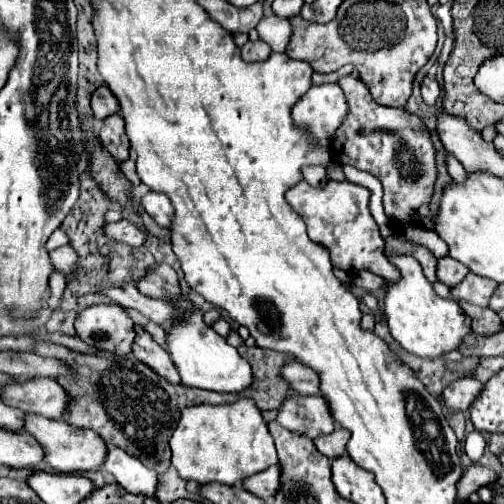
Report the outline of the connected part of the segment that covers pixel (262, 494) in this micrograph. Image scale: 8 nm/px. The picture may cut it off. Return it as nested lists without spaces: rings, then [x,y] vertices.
[[[274,465],[274,467],[268,467],[266,471],[260,471],[248,479],[242,481],[242,487],[246,491],[250,491],[252,495],[260,497],[260,499],[272,499],[274,491],[276,491],[276,485],[280,483],[280,465]]]

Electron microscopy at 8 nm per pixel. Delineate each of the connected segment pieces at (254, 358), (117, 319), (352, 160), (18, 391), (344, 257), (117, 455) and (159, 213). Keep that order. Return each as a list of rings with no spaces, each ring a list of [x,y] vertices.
[[[238,347],[238,353],[254,365],[254,381],[252,381],[252,399],[256,401],[256,407],[266,411],[266,409],[280,409],[282,403],[294,395],[292,387],[288,387],[288,381],[282,377],[280,369],[288,363],[294,361],[290,353],[278,353],[272,349],[262,349],[262,347]]]
[[[92,305],[78,315],[74,327],[82,341],[116,355],[128,355],[136,335],[134,321],[120,305]]]
[[[346,75],[338,81],[338,85],[348,99],[350,113],[344,127],[340,127],[332,139],[330,157],[336,165],[354,165],[356,169],[380,179],[384,187],[384,211],[390,217],[390,223],[400,231],[410,225],[410,217],[418,211],[418,207],[428,205],[432,197],[436,159],[430,135],[420,117],[404,109],[380,107],[374,103],[370,91],[358,77]]]
[[[34,377],[10,383],[2,389],[2,401],[24,413],[38,413],[48,419],[60,419],[68,403],[68,395],[50,377]]]
[[[300,181],[286,193],[290,207],[304,219],[308,227],[308,237],[330,251],[330,259],[336,267],[344,269],[348,275],[356,275],[360,269],[368,269],[386,281],[400,279],[400,273],[392,267],[384,255],[384,241],[376,227],[376,221],[368,209],[370,191],[366,187],[354,185],[350,181],[328,181],[328,187],[316,189]]]
[[[108,447],[104,469],[116,479],[118,485],[130,493],[154,495],[156,491],[158,475],[152,469],[144,467],[136,457],[120,451],[120,447]]]
[[[148,191],[144,197],[142,197],[142,207],[144,211],[164,229],[170,227],[172,223],[172,203],[168,199],[168,195],[164,193],[156,193],[156,191]]]

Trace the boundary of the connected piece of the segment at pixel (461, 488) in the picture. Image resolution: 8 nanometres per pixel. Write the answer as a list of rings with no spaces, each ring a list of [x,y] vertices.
[[[478,463],[470,465],[468,469],[462,471],[462,477],[456,483],[456,491],[458,491],[456,497],[458,497],[458,501],[465,502],[476,489],[480,489],[484,485],[490,485],[496,479],[498,479],[496,471],[492,471],[488,467],[482,467]]]

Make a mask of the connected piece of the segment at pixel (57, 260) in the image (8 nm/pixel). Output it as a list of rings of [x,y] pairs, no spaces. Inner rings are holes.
[[[64,245],[60,249],[50,251],[50,259],[54,263],[54,269],[60,271],[64,277],[74,277],[76,275],[76,271],[78,271],[78,267],[76,267],[78,255],[70,245]]]

